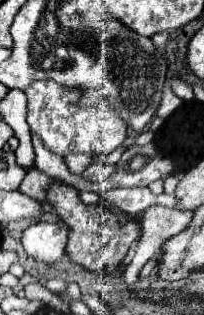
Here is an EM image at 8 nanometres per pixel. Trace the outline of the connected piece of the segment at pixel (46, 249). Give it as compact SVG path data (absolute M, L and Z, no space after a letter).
M40 222L36 226L30 226L24 232L22 246L26 254L32 256L36 262L54 264L66 252L66 238L68 238L68 232L60 224Z

